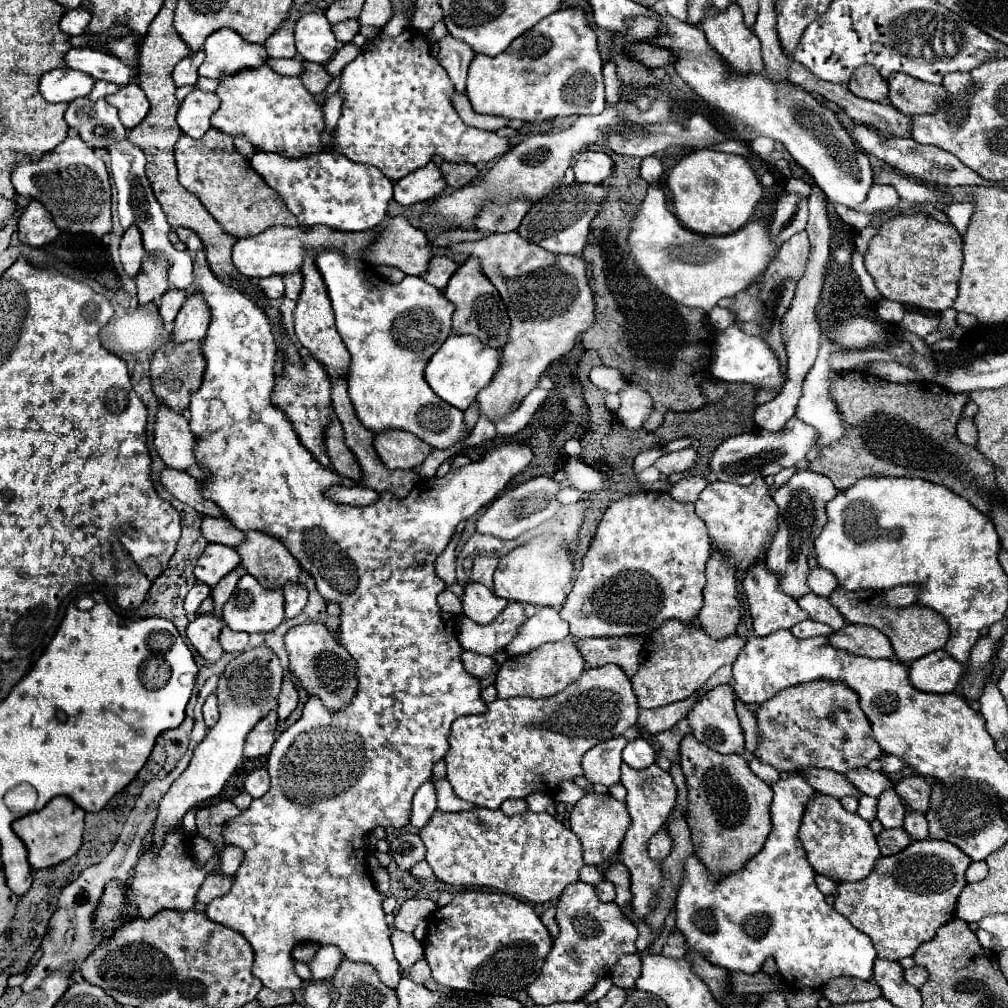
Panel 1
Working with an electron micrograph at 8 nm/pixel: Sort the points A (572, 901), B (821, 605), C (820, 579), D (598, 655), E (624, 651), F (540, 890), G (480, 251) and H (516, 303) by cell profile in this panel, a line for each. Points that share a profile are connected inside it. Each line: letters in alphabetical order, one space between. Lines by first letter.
A
B
C
D E
F
G H

